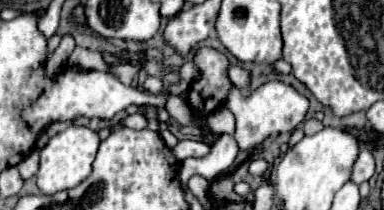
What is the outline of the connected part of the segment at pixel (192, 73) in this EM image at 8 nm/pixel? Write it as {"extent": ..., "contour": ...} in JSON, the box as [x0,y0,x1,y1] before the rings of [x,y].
{"extent":[179,62,199,82],"contour":[[[185,62],[183,64],[183,68],[179,68],[179,74],[181,74],[181,78],[185,80],[185,82],[195,82],[195,80],[199,80],[199,68],[193,64],[193,62]]]}

